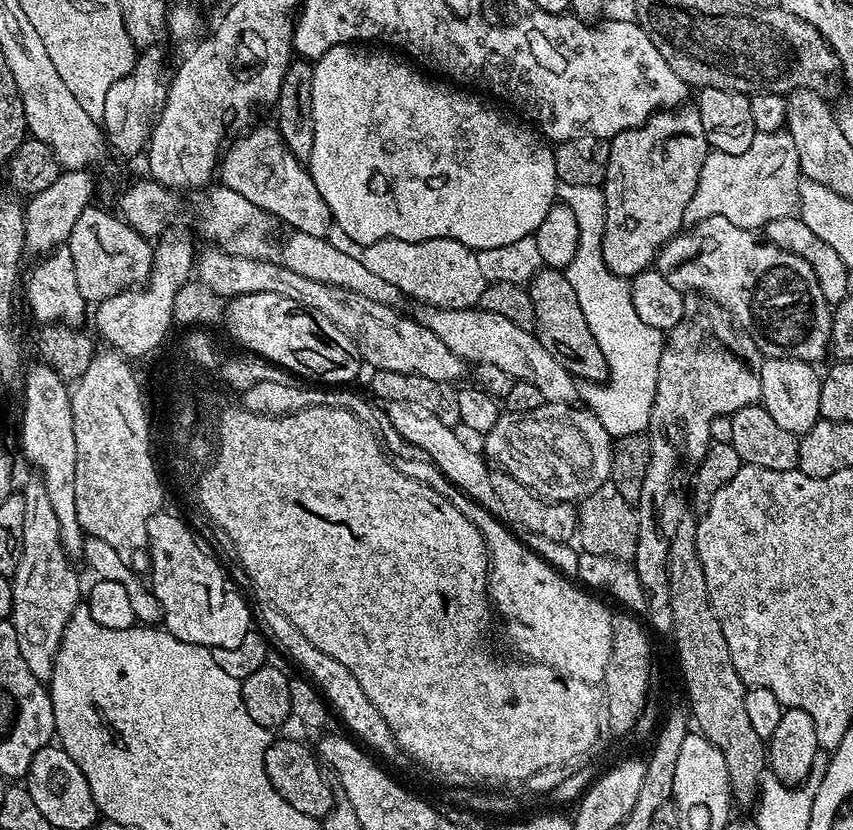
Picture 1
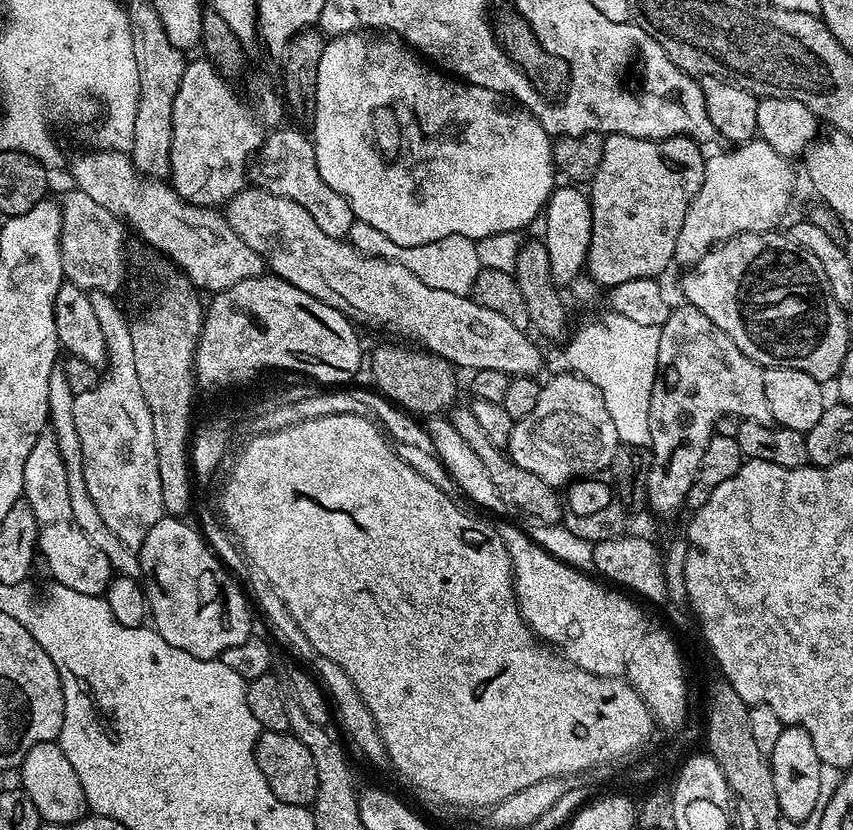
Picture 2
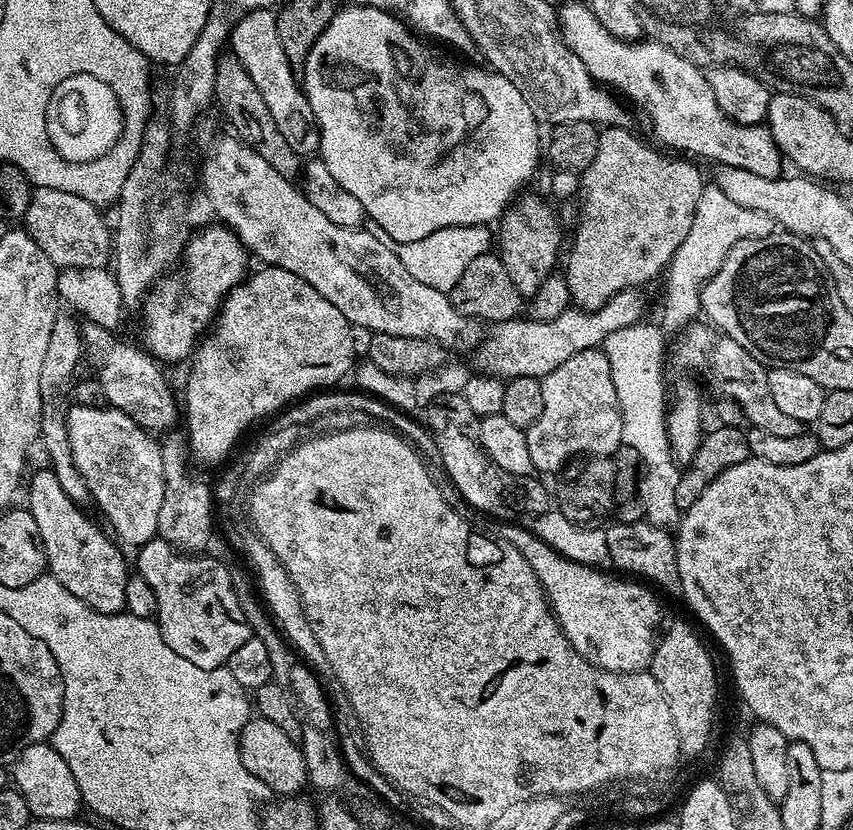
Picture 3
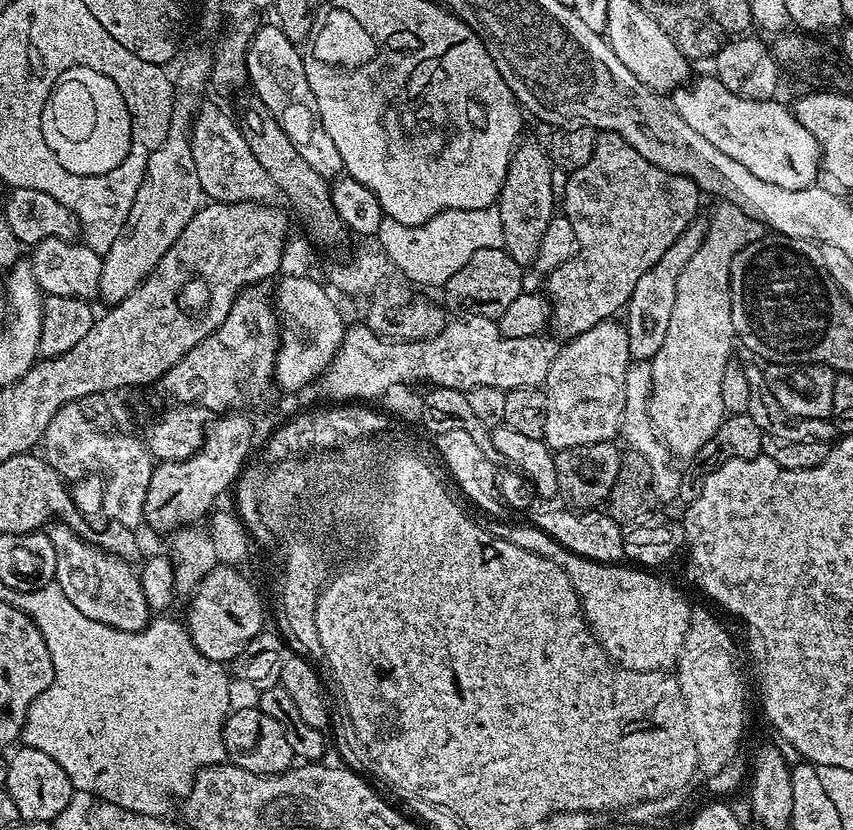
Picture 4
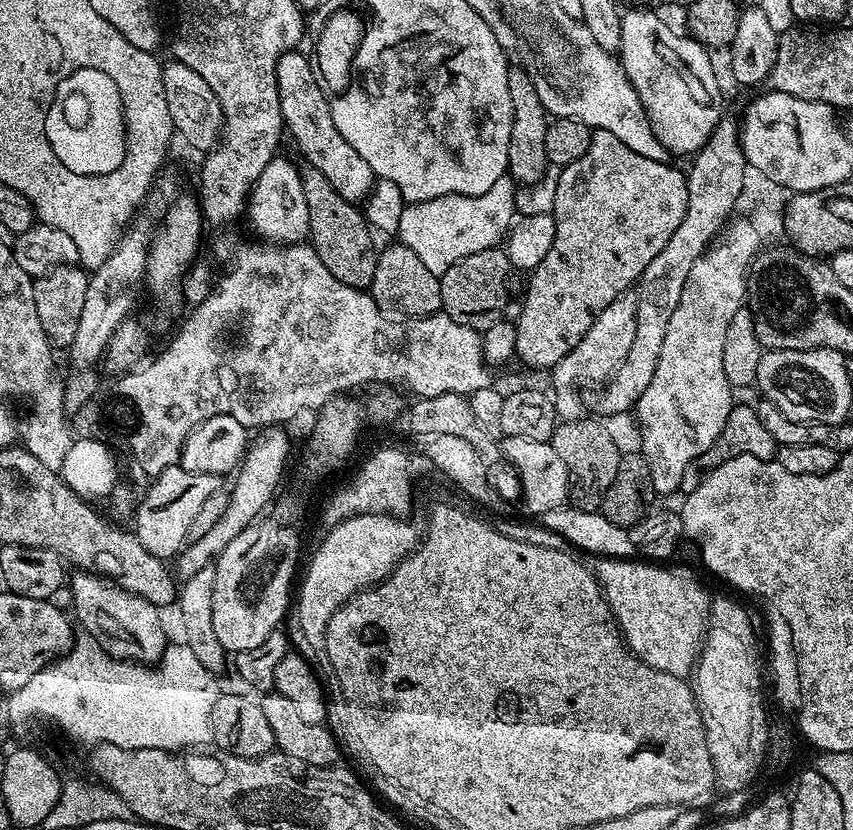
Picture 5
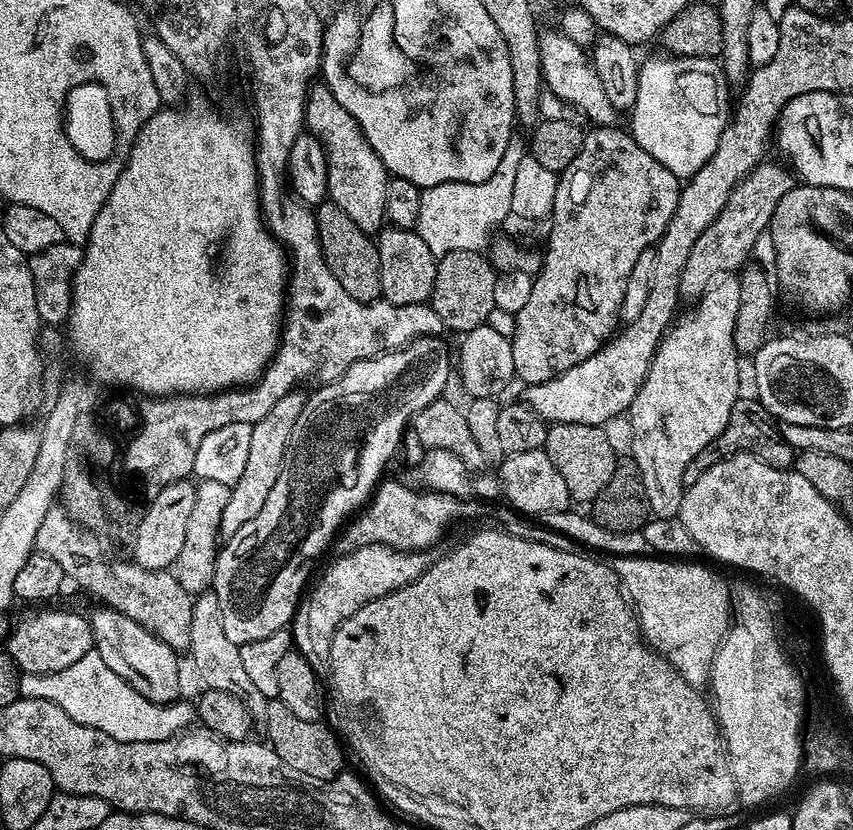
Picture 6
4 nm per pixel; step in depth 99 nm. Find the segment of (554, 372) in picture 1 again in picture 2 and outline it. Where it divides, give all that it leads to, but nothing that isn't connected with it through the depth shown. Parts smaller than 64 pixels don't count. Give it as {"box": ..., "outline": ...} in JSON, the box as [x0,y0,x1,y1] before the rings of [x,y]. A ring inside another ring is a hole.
{"box":[226,186,540,378],"outline":[[[245,186],[227,202],[226,217],[234,233],[261,256],[271,275],[298,286],[298,290],[318,298],[345,316],[377,320],[384,328],[405,332],[417,340],[413,340],[417,345],[446,358],[460,370],[502,370],[510,378],[537,375],[536,371],[540,368],[540,348],[525,329],[514,326],[514,322],[502,318],[502,314],[497,314],[494,310],[486,310],[486,306],[473,300],[471,295],[459,296],[450,294],[450,290],[434,290],[434,286],[426,286],[422,278],[410,274],[410,270],[406,270],[406,266],[402,266],[397,260],[367,256],[353,244],[349,244],[347,239],[330,237],[314,222],[308,211],[290,198],[276,197],[259,186]]]}

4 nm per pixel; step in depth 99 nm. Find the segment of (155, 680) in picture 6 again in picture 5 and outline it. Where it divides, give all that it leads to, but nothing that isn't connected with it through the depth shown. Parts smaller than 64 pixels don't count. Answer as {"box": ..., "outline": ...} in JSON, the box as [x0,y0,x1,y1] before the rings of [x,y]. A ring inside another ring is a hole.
{"box":[70,570,170,665],"outline":[[[83,570],[73,571],[70,576],[70,588],[72,584],[72,608],[74,620],[80,624],[87,635],[92,636],[108,651],[116,660],[131,660],[138,664],[155,665],[164,657],[164,649],[170,643],[170,637],[164,633],[164,620],[160,617],[161,609],[157,605],[146,602],[133,592],[127,592],[125,588],[119,588],[113,580],[109,580],[96,572]]]}

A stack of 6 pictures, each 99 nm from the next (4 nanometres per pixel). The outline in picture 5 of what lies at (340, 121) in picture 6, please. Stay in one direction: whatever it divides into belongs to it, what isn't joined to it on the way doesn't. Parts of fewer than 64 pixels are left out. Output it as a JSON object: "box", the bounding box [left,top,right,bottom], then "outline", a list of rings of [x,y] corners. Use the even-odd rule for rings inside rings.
{"box":[276,50,374,202],"outline":[[[300,50],[283,52],[276,63],[276,85],[287,135],[292,135],[293,142],[305,156],[303,159],[320,170],[342,198],[353,202],[367,200],[374,183],[372,171],[358,150],[354,150],[354,146],[338,134],[338,126],[334,126],[334,118],[330,114],[328,95],[316,79],[316,69],[311,59],[305,53],[303,56]]]}

